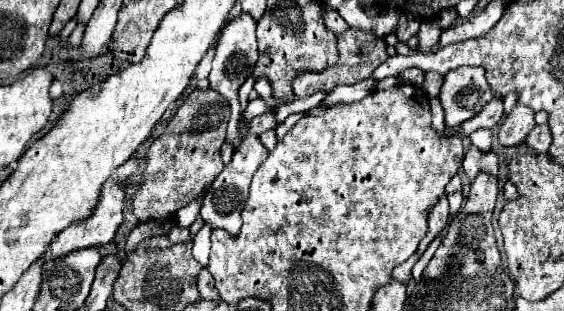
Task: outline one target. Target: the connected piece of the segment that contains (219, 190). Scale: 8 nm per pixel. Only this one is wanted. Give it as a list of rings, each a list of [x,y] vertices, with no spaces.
[[[239,120],[239,130],[241,130],[241,144],[235,148],[235,154],[233,154],[233,160],[223,168],[223,172],[215,178],[215,182],[211,184],[211,188],[203,190],[203,194],[189,202],[185,208],[181,208],[175,218],[177,218],[177,226],[181,228],[189,228],[195,218],[199,216],[199,208],[201,208],[201,216],[203,220],[211,226],[211,228],[223,228],[225,232],[228,232],[232,236],[239,234],[240,228],[243,224],[241,220],[241,210],[245,208],[245,202],[247,202],[247,192],[249,192],[249,184],[251,184],[251,176],[255,174],[255,170],[259,168],[259,164],[263,164],[263,160],[267,160],[267,148],[261,144],[259,136],[249,132],[249,124],[245,120]]]

